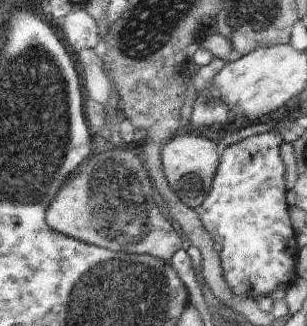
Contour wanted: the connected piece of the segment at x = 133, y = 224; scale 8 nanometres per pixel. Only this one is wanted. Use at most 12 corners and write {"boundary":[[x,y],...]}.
{"boundary":[[130,148],[92,155],[50,229],[169,262],[182,238]]}

